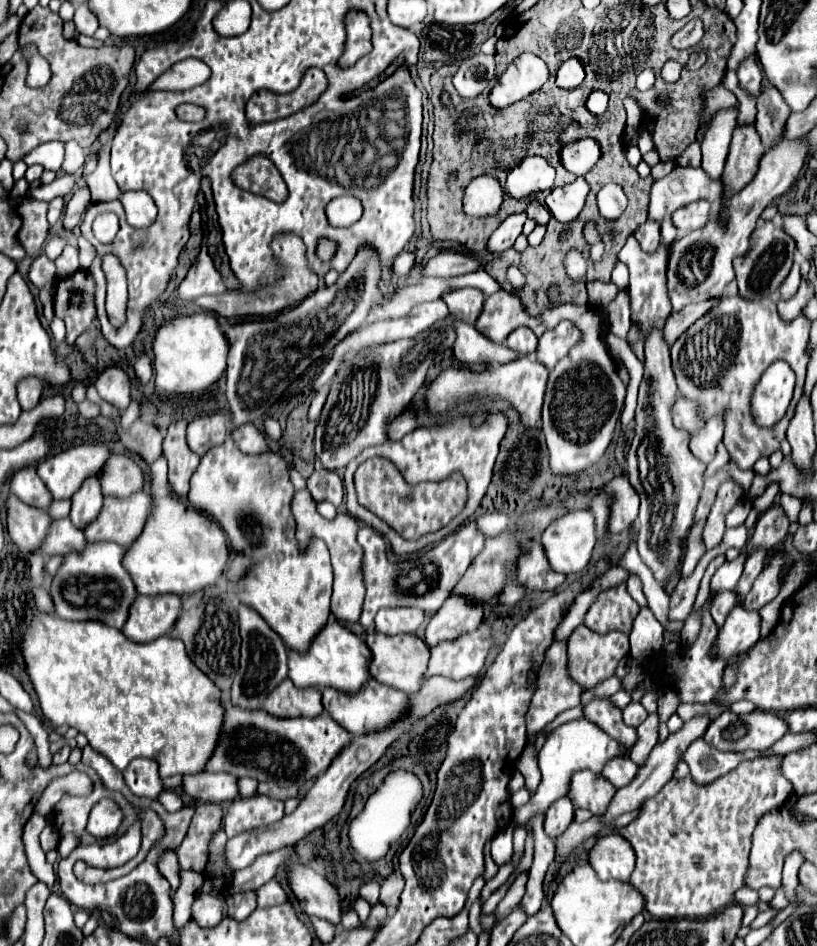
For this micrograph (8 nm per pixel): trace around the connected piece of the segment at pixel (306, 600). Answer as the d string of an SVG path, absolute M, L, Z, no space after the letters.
M231 436L201 458L187 494L191 508L211 514L225 530L235 552L249 554L255 560L249 574L245 574L245 582L237 582L237 586L229 582L231 592L237 594L239 602L253 606L283 638L289 650L305 654L329 620L333 574L327 546L321 540L313 538L309 550L299 550L295 522L289 510L291 498L293 484L279 454L245 454Z

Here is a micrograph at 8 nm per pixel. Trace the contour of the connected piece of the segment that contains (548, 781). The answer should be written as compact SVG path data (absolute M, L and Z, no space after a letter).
M579 718L579 720L571 720L565 722L561 726L557 726L545 740L541 752L539 752L539 770L543 774L541 784L533 796L531 802L527 802L525 806L521 806L519 810L515 810L515 820L517 822L527 822L527 818L531 818L537 812L545 812L555 800L563 798L569 794L569 784L571 784L571 776L579 770L591 770L595 774L601 774L603 766L617 758L617 756L625 756L625 748L621 746L621 742L617 742L615 738L611 738L609 734L605 734L599 726L593 726L593 722Z

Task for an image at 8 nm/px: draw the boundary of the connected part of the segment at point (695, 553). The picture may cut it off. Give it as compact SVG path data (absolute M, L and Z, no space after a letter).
M705 519L695 524L688 535L688 551L682 565L682 578L686 578L693 573L698 561L705 553L702 540L704 525Z

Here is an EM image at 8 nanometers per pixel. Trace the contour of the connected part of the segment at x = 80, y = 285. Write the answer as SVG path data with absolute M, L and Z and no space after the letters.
M83 268L75 270L71 276L57 282L55 298L53 298L55 316L65 322L67 334L65 342L75 346L75 340L91 328L93 320L97 318L95 312L95 280Z

